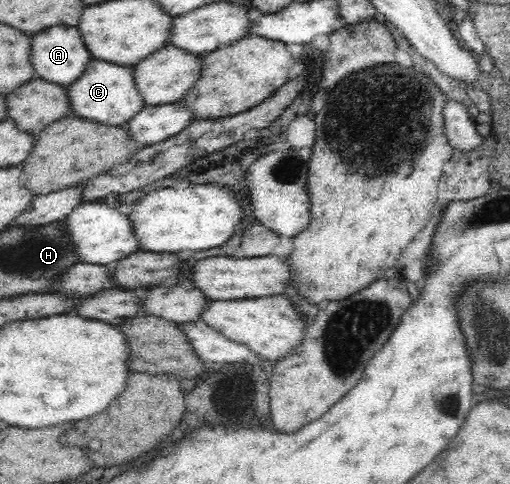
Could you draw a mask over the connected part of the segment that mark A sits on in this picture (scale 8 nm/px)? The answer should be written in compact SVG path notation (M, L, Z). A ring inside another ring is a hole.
M53 26L33 37L32 59L36 77L68 87L83 75L93 57L89 55L84 37L77 27Z

